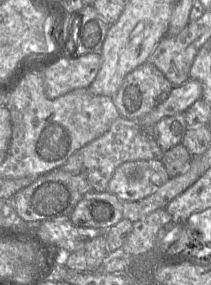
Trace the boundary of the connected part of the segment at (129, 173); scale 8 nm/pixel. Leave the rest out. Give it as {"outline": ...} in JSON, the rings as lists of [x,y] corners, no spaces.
{"outline":[[[161,160],[129,161],[116,168],[107,191],[121,201],[138,201],[153,194],[169,178]]]}

